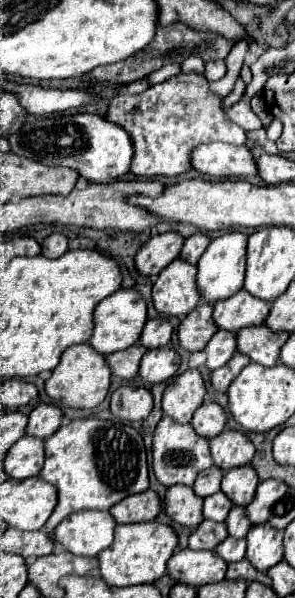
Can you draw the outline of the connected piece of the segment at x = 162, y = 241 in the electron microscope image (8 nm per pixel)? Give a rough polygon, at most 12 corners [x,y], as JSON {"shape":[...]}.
{"shape":[[152,237],[136,255],[136,269],[156,277],[180,257],[184,237]]}

